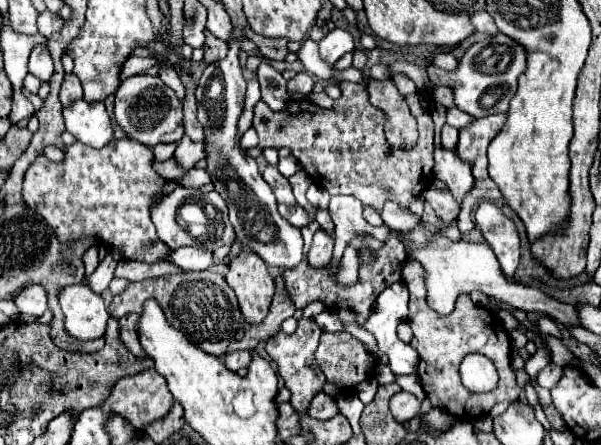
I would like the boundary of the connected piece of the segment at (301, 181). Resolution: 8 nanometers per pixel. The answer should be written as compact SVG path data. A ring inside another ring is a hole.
M299 168L299 170L297 170L297 174L293 174L293 176L289 178L289 182L291 182L291 186L293 186L293 192L295 192L297 204L299 204L299 206L303 206L305 210L309 210L311 218L315 218L315 214L317 214L317 206L309 204L309 200L307 200L307 196L305 196L307 188L311 186L311 178L309 178L309 176Z

